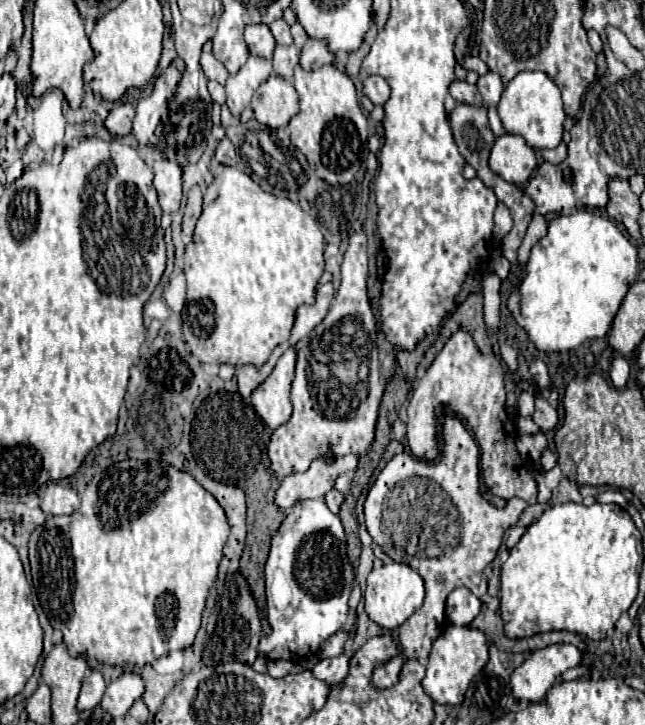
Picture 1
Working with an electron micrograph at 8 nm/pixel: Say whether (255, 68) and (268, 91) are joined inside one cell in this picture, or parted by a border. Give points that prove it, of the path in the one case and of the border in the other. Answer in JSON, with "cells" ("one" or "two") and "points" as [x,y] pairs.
{"cells":"two","points":[[250,107],[255,90],[274,73]]}

